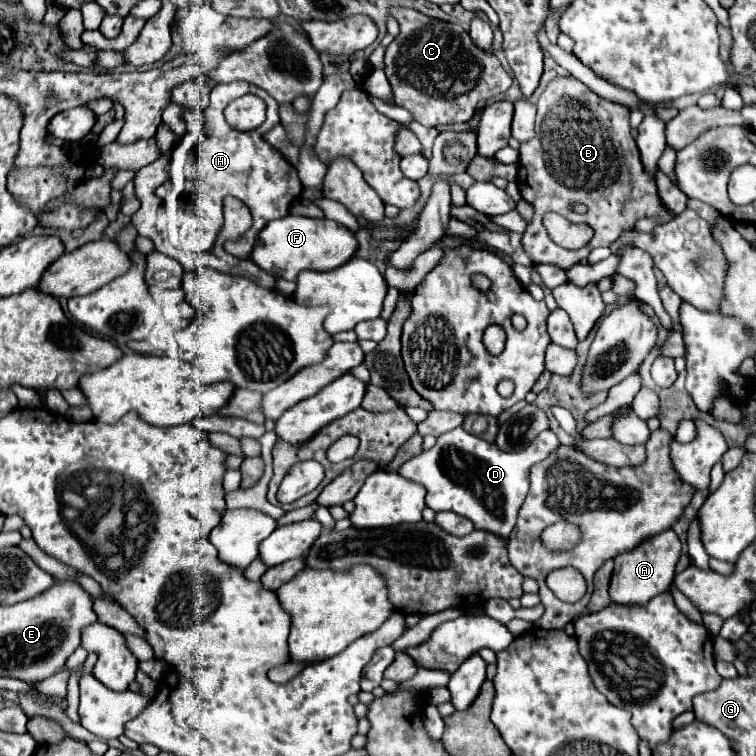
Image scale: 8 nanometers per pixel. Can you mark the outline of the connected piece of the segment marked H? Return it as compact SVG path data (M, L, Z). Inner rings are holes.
M246 81L218 83L218 85L214 85L214 89L210 93L210 105L204 111L204 115L206 115L206 123L204 123L204 131L202 131L202 141L196 149L196 175L192 181L192 213L182 213L182 217L178 217L182 249L192 251L192 253L206 253L210 247L214 247L216 237L224 225L222 199L226 195L234 195L248 205L254 223L252 223L252 229L248 229L240 239L226 241L224 249L230 255L248 257L254 247L254 241L258 237L258 231L268 221L286 217L292 201L296 201L302 193L302 183L298 179L296 169L278 153L278 149L274 149L264 139L264 133L268 133L280 121L278 119L278 103L264 89L258 89L256 85L250 85ZM246 93L252 93L252 95L264 99L268 113L266 113L266 121L258 129L242 133L242 131L232 129L226 123L224 107L230 101L234 101L236 97L242 97Z

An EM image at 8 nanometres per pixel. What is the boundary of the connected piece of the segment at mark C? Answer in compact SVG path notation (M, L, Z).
M392 9L392 17L400 23L400 35L386 49L386 77L392 85L396 105L412 111L418 123L426 127L436 127L440 123L464 123L474 115L480 101L488 101L512 85L512 77L502 69L494 53L480 49L472 37L468 37L468 31L458 27L458 23L438 21L414 9Z

